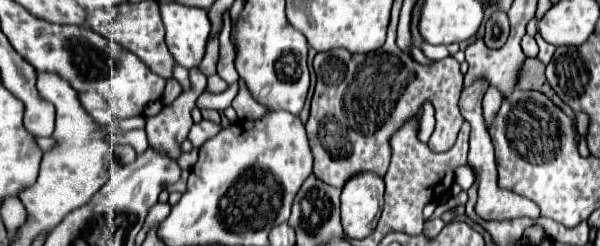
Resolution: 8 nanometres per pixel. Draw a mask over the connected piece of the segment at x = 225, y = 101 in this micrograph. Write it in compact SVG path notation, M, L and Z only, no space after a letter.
M239 82L229 84L229 88L227 88L225 92L221 92L221 94L203 92L203 96L199 98L197 106L199 106L199 108L213 108L213 110L223 112L227 106L231 106L231 102L233 102L233 98L237 96L237 92L239 92Z

